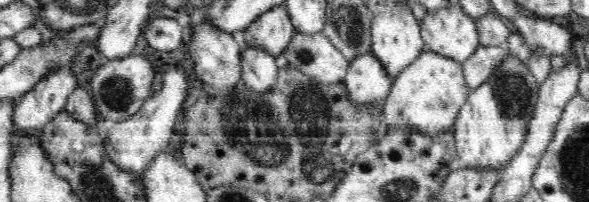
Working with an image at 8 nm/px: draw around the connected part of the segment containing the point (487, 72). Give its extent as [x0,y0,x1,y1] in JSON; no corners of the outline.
[462,45,510,90]

